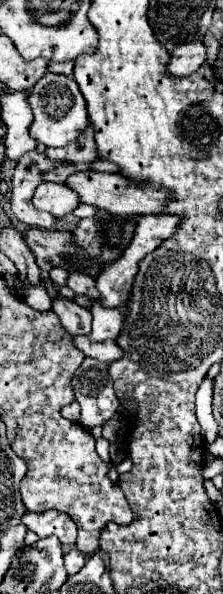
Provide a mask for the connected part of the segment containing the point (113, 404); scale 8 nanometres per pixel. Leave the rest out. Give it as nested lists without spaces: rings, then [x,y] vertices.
[[[85,358],[73,376],[75,400],[81,404],[79,424],[87,430],[105,424],[119,410],[119,398],[113,390],[113,380],[107,364]]]

